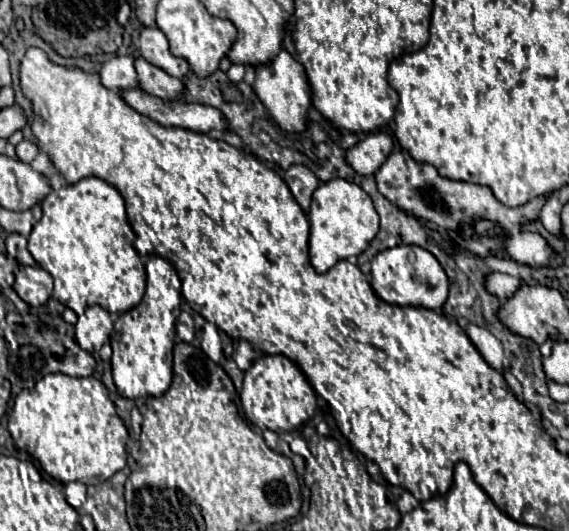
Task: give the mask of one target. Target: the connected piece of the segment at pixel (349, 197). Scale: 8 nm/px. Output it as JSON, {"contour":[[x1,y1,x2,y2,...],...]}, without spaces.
{"contour":[[331,180,321,184,311,202,309,210,309,258,317,272,327,272,339,260,359,256,367,250,369,242,379,232,379,216,373,208,371,198,357,186,347,180]]}

